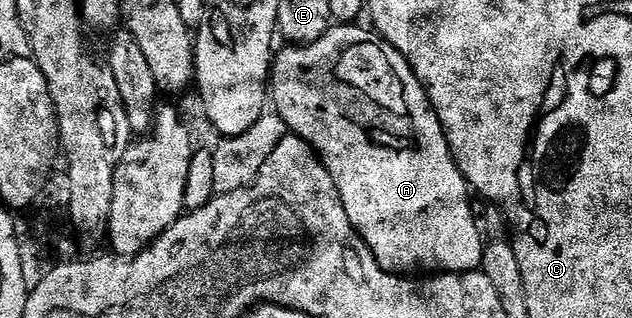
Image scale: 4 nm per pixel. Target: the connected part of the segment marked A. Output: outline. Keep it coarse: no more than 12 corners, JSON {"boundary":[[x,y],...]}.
{"boundary":[[360,24],[285,47],[271,105],[385,273],[481,268],[471,189]]}

